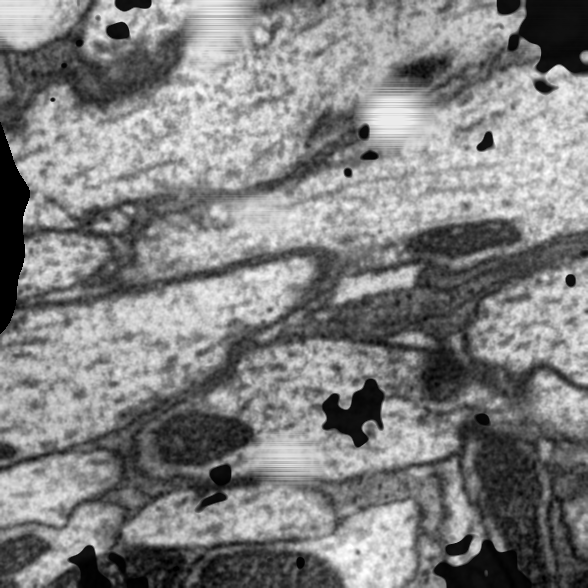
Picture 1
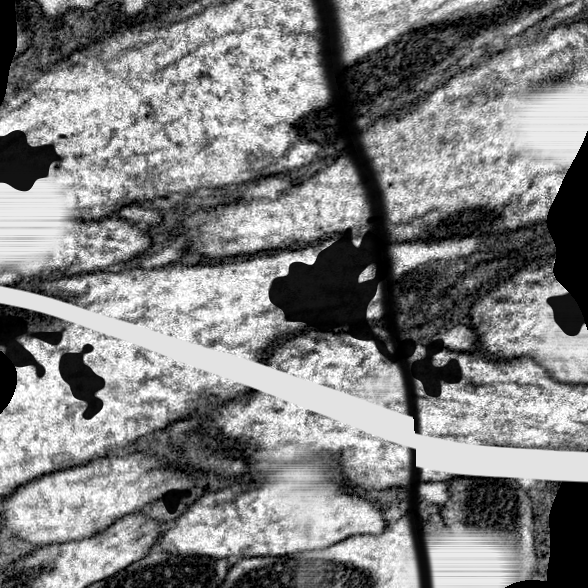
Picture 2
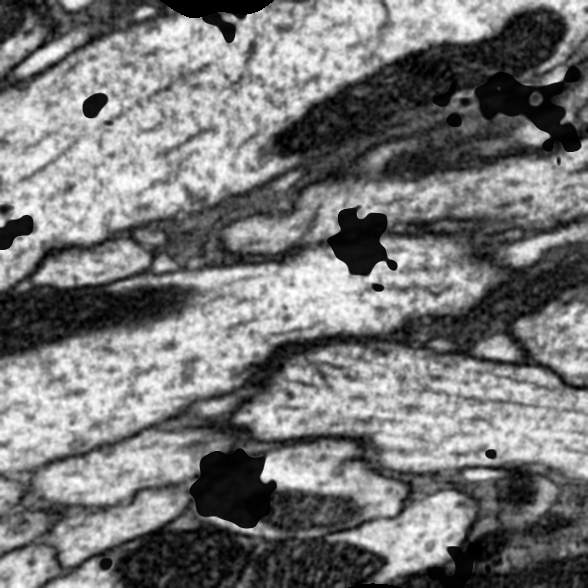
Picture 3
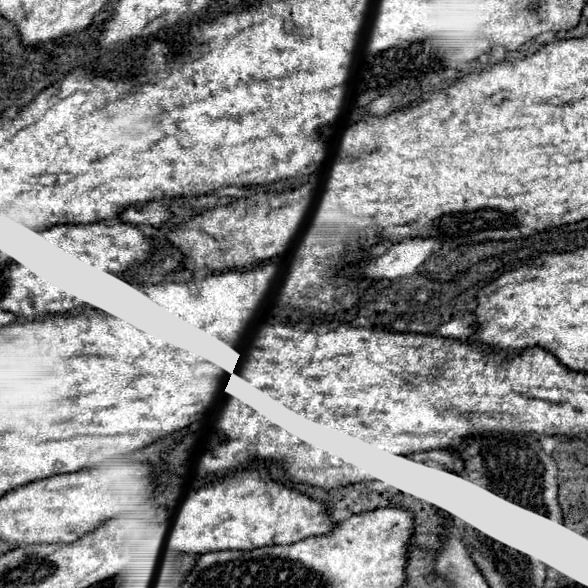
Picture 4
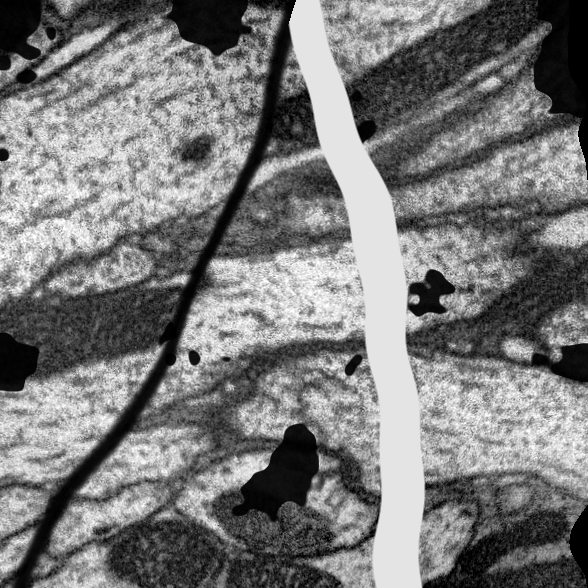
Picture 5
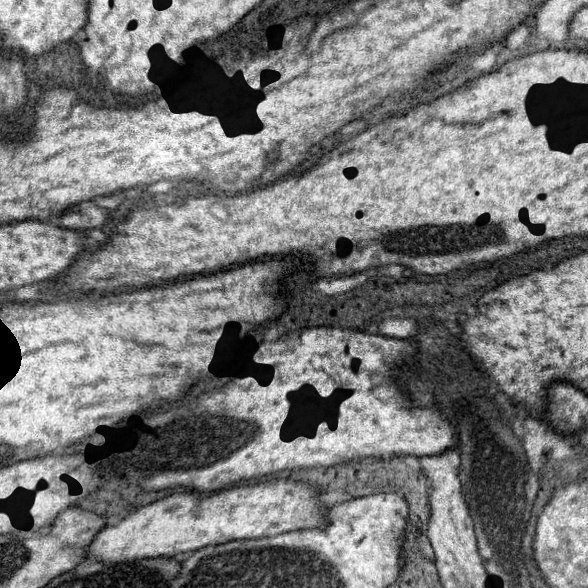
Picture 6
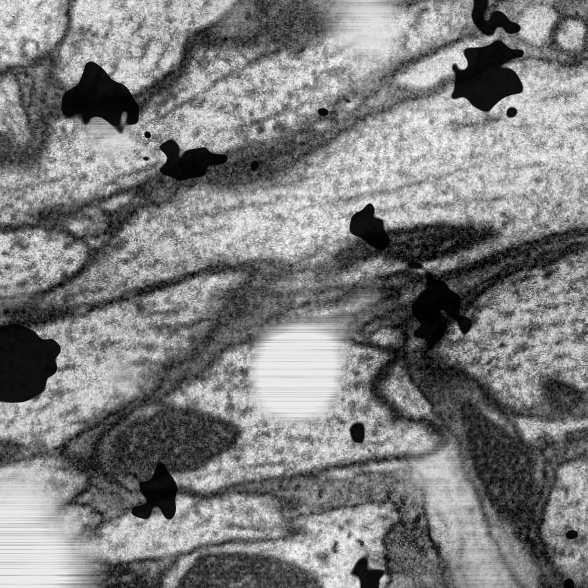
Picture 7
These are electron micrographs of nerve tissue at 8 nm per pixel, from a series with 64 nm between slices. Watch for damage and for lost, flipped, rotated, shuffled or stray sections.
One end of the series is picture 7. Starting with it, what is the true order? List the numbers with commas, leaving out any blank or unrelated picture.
7, 6, 1, 4, 2, 3, 5

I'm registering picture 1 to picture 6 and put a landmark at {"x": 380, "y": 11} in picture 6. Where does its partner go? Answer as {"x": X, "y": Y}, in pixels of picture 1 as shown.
{"x": 364, "y": 12}

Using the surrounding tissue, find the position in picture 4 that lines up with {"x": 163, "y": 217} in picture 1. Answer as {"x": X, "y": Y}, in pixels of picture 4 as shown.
{"x": 191, "y": 208}

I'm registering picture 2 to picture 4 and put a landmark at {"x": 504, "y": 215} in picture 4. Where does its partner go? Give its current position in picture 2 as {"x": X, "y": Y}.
{"x": 490, "y": 211}

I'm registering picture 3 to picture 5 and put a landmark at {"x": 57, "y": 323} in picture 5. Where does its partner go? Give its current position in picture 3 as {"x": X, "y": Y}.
{"x": 48, "y": 307}

